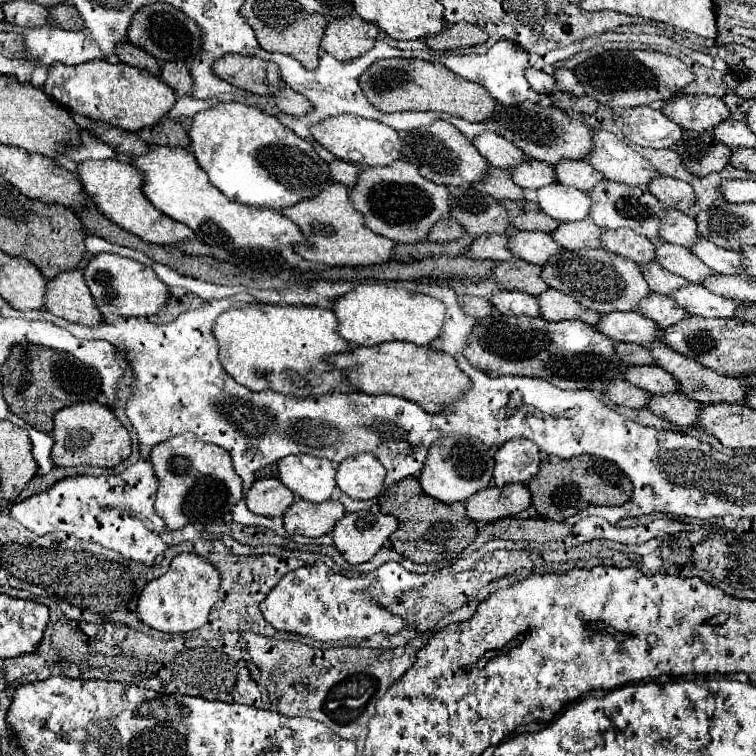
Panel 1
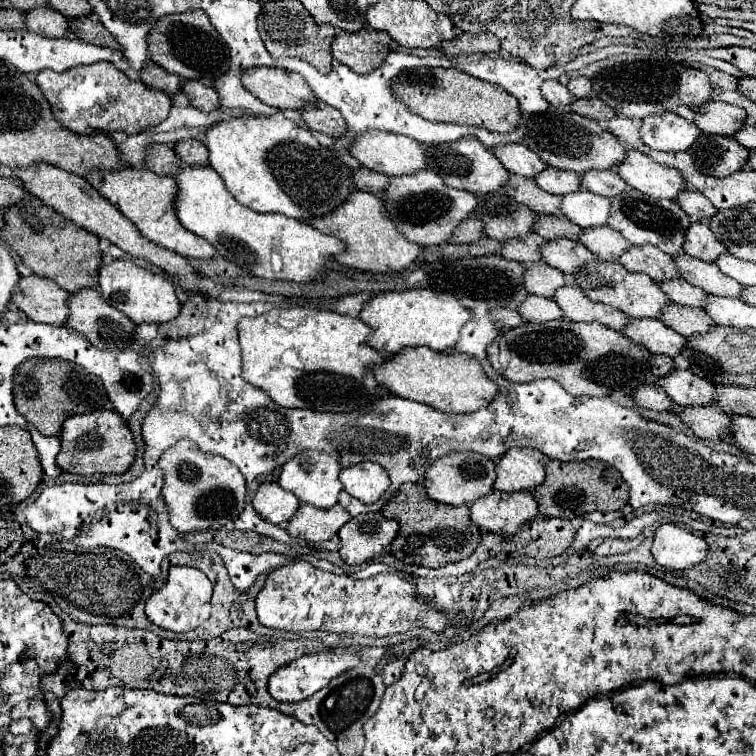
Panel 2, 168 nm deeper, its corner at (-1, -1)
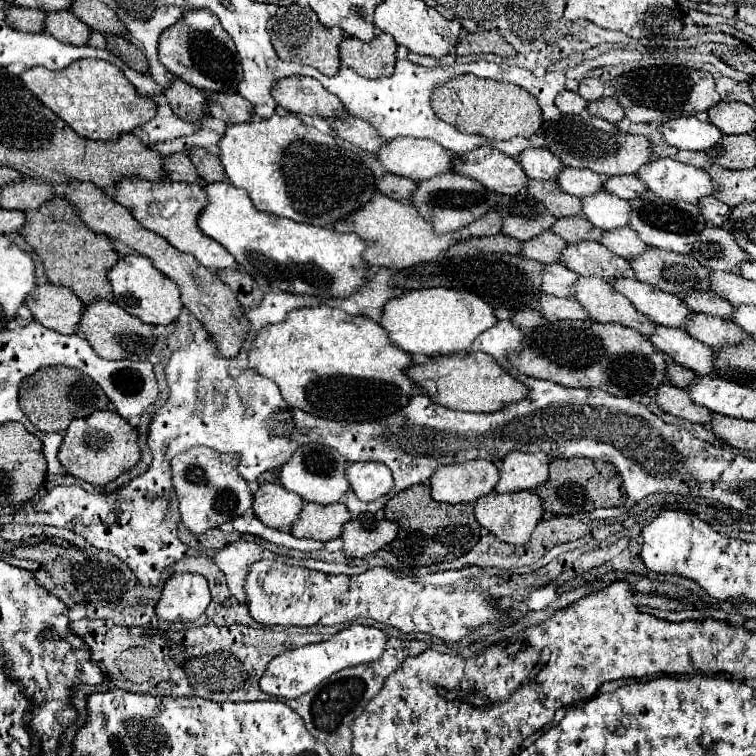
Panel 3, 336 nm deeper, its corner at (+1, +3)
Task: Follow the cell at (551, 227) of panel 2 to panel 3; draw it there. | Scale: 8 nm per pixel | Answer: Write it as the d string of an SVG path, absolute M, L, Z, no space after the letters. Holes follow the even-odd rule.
M585 216L557 218L557 222L551 226L551 232L561 236L567 244L573 244L579 240L599 240L603 234L603 230L593 226Z

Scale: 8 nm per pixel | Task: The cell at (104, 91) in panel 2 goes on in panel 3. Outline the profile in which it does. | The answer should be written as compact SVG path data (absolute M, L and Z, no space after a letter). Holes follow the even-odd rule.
M77 60L61 72L29 68L21 74L21 80L83 138L117 140L121 134L143 126L157 114L157 102L151 96L139 94L125 74L107 60Z

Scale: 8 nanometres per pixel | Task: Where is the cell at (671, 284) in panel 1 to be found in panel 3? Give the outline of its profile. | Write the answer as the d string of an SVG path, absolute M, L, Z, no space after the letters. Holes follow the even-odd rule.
M693 292L693 294L685 294L683 300L691 312L703 312L703 314L719 316L725 320L729 320L735 310L735 306L729 300L719 298L715 292Z

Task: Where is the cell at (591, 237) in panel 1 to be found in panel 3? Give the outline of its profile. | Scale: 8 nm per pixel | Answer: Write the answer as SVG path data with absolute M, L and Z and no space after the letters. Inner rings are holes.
M629 226L603 232L599 242L603 246L607 246L613 254L617 254L617 256L621 256L625 260L635 258L637 254L641 254L641 252L645 252L649 248L645 242L641 242L641 238L637 238L637 234Z

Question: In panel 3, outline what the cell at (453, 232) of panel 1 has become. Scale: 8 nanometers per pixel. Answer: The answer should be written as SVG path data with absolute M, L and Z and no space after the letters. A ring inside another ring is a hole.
M487 212L485 216L477 218L469 226L463 228L465 236L493 236L501 230L501 216L497 212Z

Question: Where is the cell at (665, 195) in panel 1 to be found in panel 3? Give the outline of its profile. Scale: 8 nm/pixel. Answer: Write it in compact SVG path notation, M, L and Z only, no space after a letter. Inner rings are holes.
M707 196L707 198L701 198L697 202L697 206L701 208L701 216L713 224L713 226L721 226L725 222L725 216L729 216L729 206L719 202L717 198L713 196Z

